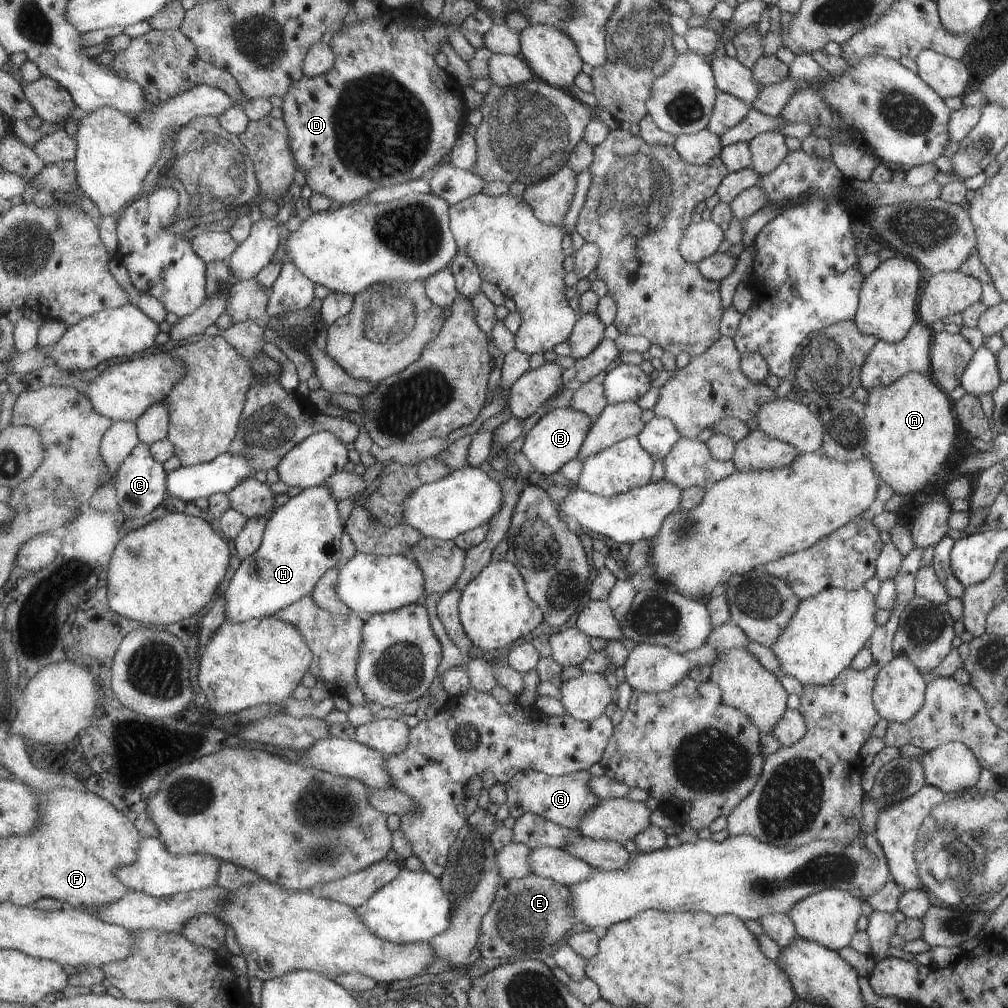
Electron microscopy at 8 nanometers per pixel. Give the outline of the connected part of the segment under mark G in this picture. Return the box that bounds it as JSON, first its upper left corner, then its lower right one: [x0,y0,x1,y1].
[505,769,600,830]

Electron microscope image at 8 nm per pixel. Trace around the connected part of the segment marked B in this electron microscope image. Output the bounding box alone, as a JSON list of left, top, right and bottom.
[520,408,592,475]

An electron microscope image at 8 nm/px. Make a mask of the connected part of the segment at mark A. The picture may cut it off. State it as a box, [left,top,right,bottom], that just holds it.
[862,372,955,495]

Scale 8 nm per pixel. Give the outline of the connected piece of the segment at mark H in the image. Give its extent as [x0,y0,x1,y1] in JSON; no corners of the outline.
[224,483,346,622]

